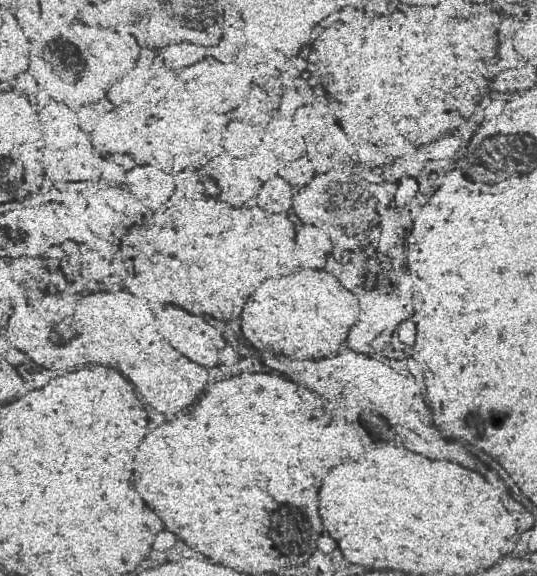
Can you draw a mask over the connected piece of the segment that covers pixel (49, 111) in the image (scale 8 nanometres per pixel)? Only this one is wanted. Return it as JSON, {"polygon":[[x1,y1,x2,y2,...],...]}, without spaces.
{"polygon":[[51,102,39,112,39,124,43,130,43,166,45,176,55,182,85,182,93,178,101,166,101,154,89,142,89,134,77,126,75,112,71,112,63,102]]}

